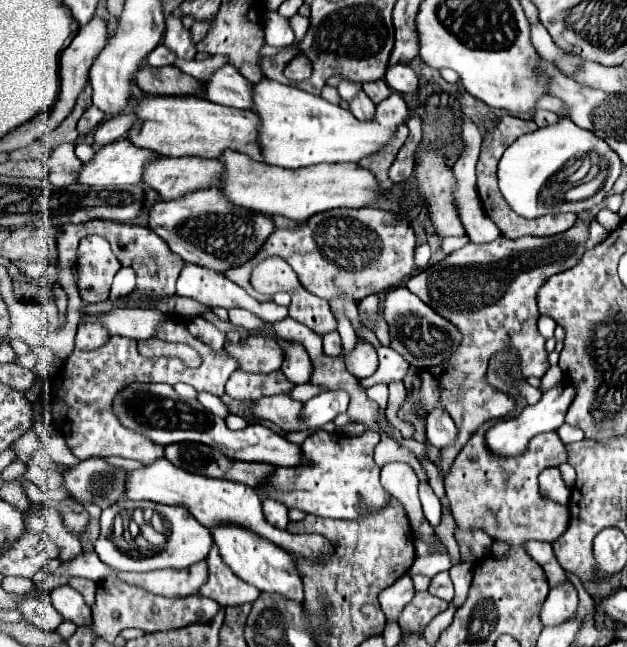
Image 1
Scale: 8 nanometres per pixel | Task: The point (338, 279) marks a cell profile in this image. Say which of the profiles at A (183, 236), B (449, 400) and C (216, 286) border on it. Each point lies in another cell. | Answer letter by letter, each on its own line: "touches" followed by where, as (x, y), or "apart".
A: touches (254, 256)
B: touches (409, 278)
C: touches (235, 283)

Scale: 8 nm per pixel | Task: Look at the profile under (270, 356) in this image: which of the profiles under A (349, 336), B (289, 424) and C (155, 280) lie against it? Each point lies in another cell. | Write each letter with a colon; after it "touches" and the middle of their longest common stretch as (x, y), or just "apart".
A: apart
B: apart
C: apart

